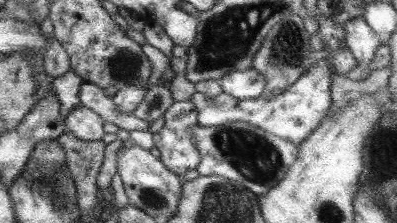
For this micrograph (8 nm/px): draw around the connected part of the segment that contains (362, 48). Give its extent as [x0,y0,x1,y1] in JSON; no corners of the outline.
[343,16,379,67]

